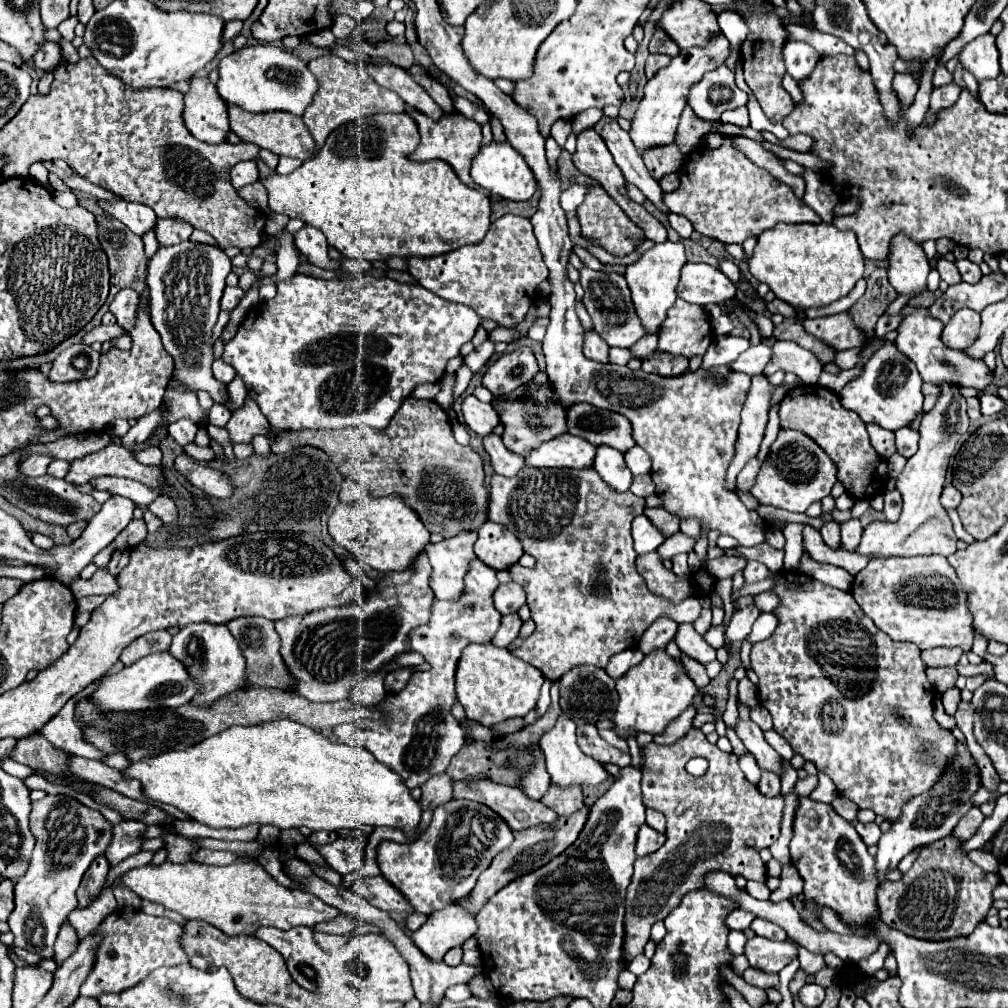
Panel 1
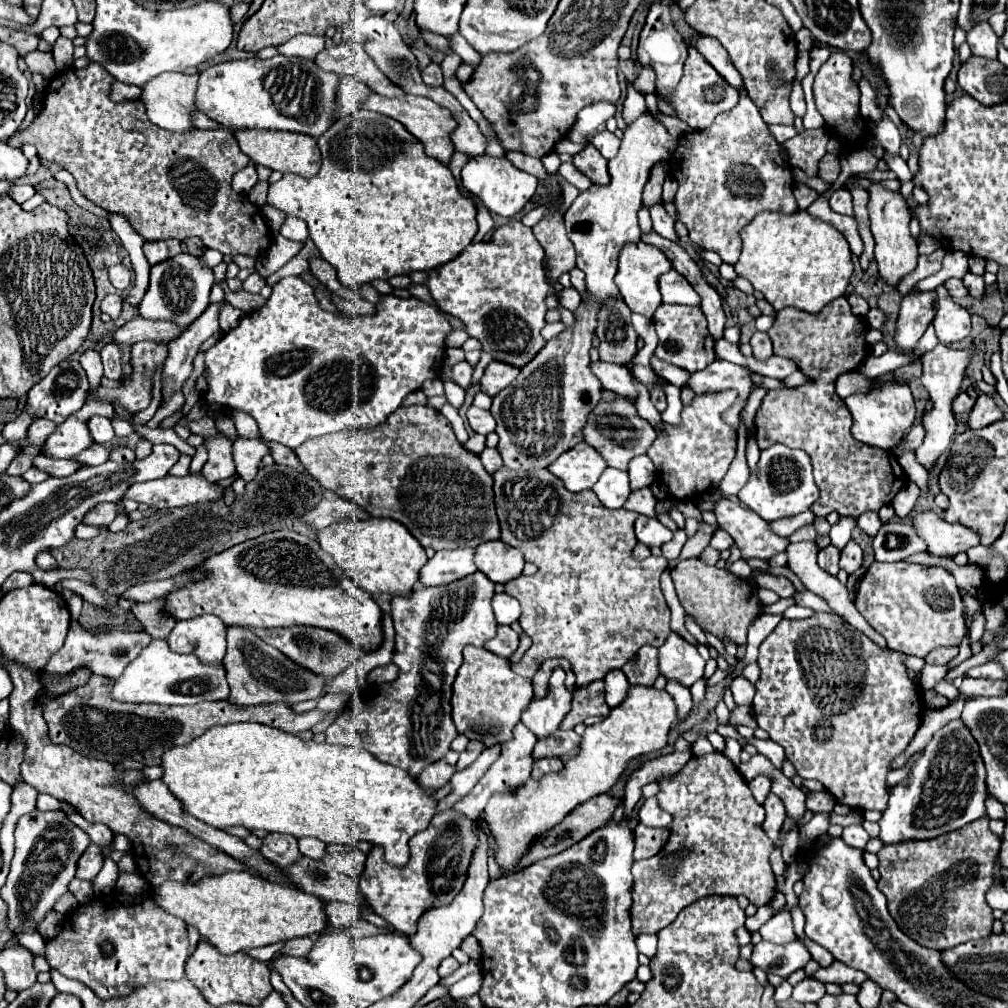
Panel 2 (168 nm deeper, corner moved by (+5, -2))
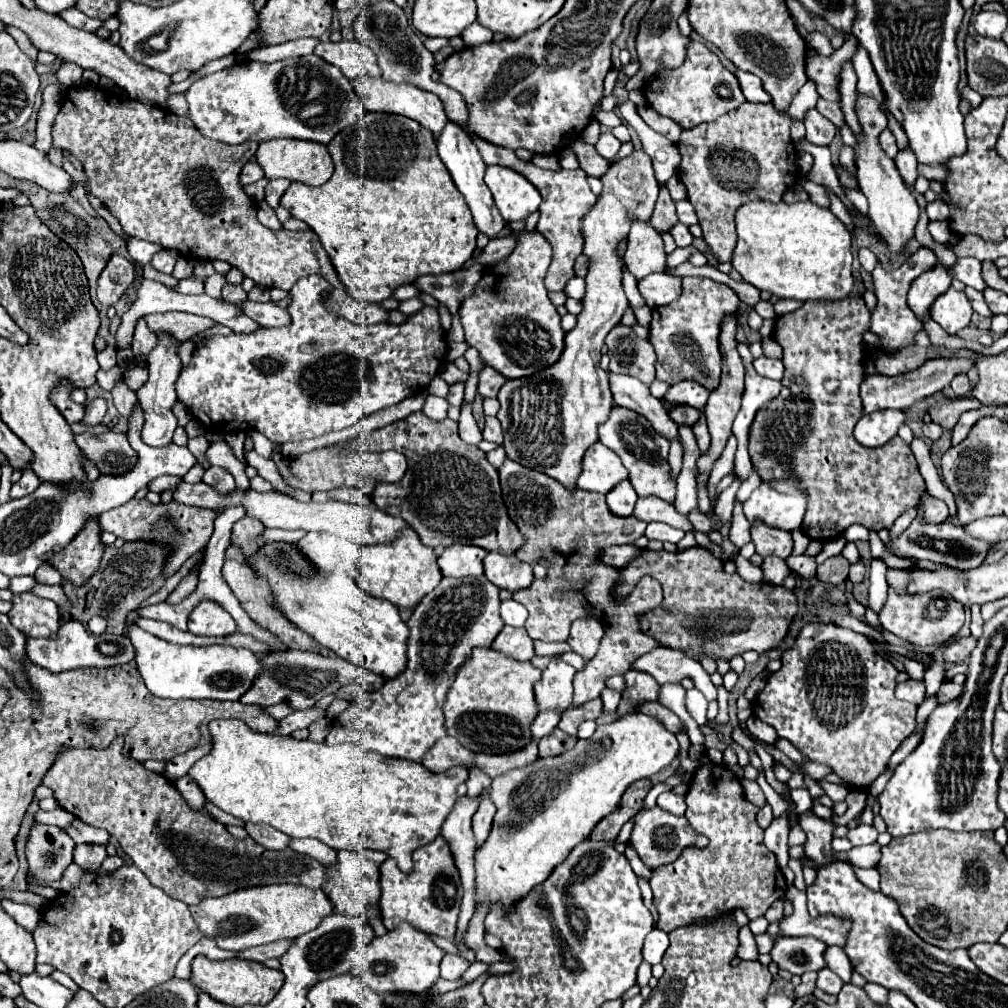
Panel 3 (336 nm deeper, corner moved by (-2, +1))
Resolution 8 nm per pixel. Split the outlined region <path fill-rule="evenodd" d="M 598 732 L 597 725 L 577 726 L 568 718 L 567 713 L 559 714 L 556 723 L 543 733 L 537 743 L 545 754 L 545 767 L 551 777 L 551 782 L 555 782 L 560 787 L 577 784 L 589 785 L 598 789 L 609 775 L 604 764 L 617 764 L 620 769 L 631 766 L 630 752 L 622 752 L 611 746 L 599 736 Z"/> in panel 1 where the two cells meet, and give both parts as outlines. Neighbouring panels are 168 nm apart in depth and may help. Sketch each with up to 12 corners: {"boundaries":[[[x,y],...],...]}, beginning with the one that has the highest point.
{"boundaries":[[[561,712],[537,744],[560,787],[598,789],[609,773],[578,747],[577,725]],[[597,725],[577,726],[578,747],[600,764],[631,766],[622,752],[598,734]]]}

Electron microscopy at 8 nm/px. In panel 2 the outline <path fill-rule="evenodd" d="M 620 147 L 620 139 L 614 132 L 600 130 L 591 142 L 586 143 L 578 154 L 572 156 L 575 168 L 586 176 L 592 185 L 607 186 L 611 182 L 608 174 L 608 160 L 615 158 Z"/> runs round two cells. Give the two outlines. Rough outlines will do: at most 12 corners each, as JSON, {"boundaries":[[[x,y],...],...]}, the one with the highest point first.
{"boundaries":[[[605,128],[591,142],[607,161],[619,152],[620,139]],[[592,142],[586,143],[572,163],[592,182],[611,182],[608,161]]]}

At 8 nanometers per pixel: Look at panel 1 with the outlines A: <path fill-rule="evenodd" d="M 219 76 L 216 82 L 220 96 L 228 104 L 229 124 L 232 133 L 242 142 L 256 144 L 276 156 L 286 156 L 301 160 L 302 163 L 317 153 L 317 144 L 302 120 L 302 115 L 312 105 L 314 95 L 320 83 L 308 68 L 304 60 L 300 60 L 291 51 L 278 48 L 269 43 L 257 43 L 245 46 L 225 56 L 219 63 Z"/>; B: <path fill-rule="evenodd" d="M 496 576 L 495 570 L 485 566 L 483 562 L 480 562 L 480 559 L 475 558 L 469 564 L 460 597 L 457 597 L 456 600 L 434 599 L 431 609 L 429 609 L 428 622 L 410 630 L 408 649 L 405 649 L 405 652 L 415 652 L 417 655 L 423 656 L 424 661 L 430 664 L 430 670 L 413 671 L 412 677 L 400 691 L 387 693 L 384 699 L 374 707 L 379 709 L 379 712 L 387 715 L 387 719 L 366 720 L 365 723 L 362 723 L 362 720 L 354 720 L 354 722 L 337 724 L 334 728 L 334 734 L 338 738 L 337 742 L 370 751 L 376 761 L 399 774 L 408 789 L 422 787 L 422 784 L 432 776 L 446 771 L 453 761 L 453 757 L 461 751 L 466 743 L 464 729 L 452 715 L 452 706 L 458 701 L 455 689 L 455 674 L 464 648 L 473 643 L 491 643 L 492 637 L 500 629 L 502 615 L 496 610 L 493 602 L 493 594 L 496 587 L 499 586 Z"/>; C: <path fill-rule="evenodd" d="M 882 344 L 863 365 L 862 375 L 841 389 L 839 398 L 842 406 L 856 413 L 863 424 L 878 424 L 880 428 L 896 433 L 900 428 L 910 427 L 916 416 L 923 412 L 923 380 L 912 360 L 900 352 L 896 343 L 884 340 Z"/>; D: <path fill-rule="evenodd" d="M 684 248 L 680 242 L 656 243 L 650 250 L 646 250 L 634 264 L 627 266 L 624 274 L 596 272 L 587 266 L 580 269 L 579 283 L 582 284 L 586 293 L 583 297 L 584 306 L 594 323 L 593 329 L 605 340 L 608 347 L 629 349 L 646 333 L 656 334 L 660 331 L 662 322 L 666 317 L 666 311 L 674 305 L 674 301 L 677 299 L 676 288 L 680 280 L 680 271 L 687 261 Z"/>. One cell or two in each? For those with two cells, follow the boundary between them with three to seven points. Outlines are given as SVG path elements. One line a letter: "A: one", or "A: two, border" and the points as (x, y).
A: two, border (228, 105), (232, 104), (253, 114), (266, 111), (288, 111), (300, 117)
B: one
C: one
D: two, border (623, 274), (635, 314), (647, 332)

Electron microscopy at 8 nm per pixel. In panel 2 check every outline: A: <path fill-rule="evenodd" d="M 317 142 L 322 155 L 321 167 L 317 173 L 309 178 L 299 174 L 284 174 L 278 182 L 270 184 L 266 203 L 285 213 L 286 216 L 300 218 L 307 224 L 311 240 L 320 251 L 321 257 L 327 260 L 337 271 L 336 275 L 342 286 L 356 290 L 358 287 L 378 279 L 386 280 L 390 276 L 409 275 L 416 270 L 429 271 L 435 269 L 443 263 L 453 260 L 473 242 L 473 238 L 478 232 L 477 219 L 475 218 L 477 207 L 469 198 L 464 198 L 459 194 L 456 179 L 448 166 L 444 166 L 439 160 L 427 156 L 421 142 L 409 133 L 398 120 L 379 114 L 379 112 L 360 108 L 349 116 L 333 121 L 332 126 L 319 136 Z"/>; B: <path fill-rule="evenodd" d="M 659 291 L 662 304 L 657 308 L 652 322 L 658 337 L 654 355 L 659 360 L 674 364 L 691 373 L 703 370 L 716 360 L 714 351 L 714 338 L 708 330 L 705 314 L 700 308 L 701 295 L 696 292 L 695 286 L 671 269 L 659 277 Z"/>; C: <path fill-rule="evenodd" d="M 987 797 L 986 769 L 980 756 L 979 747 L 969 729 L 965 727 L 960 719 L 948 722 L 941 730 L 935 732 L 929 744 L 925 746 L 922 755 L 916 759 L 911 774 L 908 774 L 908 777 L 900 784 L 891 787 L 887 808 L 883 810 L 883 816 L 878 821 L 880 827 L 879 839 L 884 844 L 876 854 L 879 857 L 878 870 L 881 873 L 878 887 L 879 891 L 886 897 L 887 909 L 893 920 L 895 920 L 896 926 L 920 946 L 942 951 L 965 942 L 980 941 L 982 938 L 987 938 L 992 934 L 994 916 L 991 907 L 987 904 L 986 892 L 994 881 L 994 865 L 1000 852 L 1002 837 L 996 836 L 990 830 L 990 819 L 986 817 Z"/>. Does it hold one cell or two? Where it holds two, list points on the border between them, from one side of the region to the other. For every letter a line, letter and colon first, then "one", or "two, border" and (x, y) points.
A: one
B: two, border (662, 303), (681, 304), (699, 306)
C: two, border (985, 817), (979, 817), (959, 829), (936, 837), (916, 838), (884, 845)

